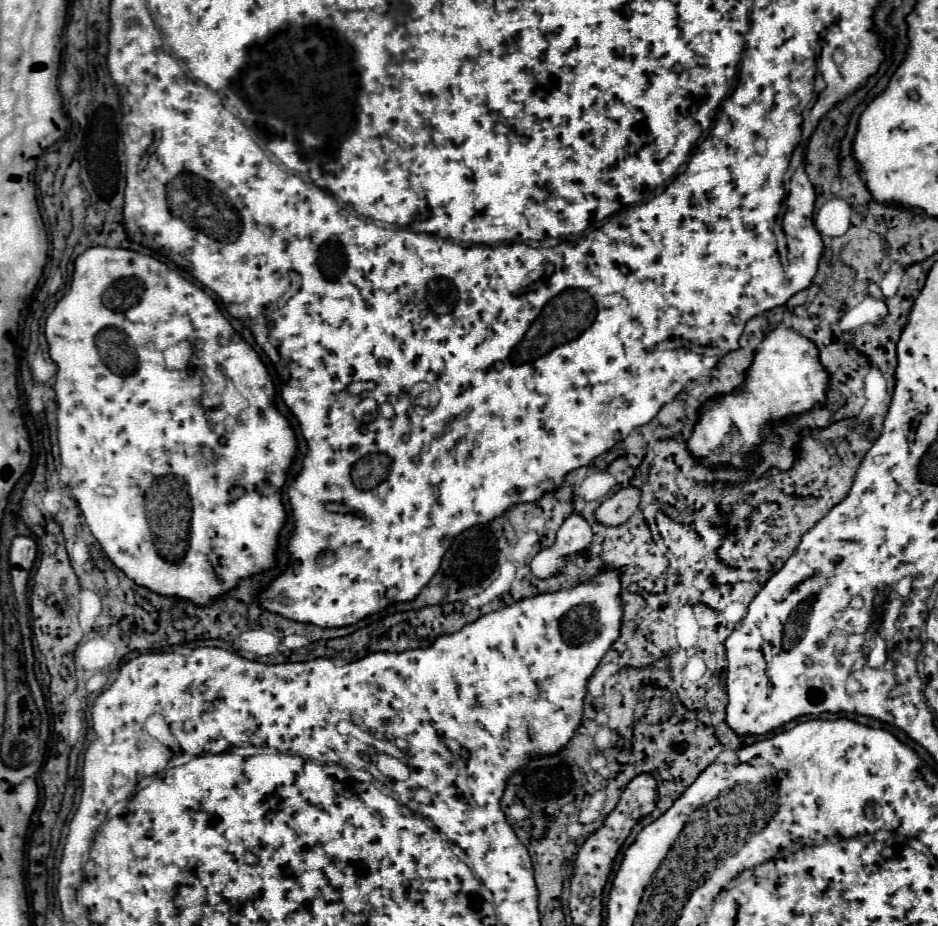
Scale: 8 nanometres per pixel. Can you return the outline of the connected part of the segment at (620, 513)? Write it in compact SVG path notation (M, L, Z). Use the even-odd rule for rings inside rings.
M628 485L620 489L614 497L600 505L600 523L604 525L620 525L624 523L640 503L640 489Z

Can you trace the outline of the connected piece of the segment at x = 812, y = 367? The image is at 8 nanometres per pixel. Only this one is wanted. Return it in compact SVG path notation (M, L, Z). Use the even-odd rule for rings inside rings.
M778 327L764 337L756 351L744 387L720 399L712 399L700 409L702 417L688 439L688 449L702 465L730 463L734 467L750 467L758 461L754 451L762 443L768 421L824 405L826 385L828 373L820 365L816 345L794 329Z

